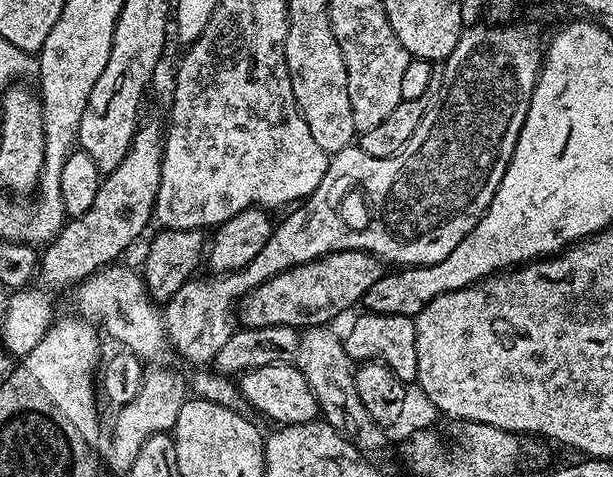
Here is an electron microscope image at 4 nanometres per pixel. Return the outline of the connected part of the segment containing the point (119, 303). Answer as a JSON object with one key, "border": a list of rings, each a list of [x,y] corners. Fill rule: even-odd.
{"border":[[[122,263],[106,265],[97,270],[86,281],[76,286],[72,294],[77,304],[76,316],[84,317],[106,338],[114,337],[118,346],[134,353],[145,363],[157,363],[161,356],[170,352],[169,338],[165,335],[165,319],[158,302],[145,289],[145,279],[135,268],[128,269]]]}

